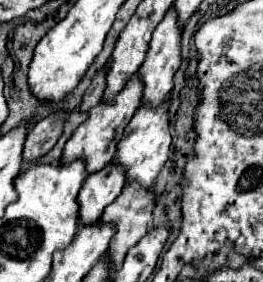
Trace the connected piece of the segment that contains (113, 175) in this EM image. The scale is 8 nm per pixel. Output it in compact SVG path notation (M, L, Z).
M110 163L84 181L84 185L78 193L80 227L94 225L100 219L106 205L110 205L120 195L120 191L124 189L124 181L126 181L126 177L122 173L124 171L120 167Z

